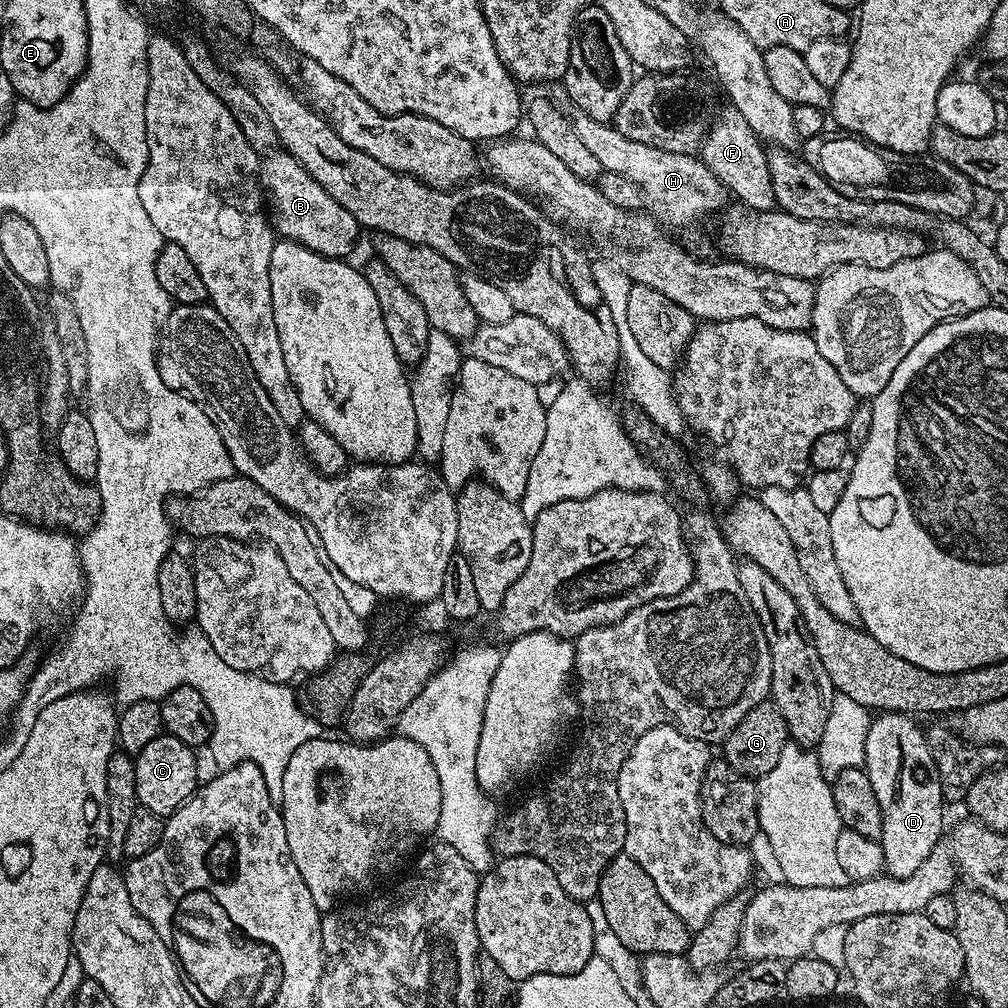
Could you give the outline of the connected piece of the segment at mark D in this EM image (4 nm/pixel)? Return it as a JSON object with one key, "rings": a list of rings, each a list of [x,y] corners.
{"rings":[[[884,710],[877,716],[880,717],[869,728],[867,725],[862,736],[862,767],[870,778],[870,786],[874,786],[874,794],[878,794],[878,806],[882,806],[882,838],[878,841],[878,852],[887,875],[909,876],[930,858],[934,846],[945,835],[946,801],[925,729],[920,729],[911,715],[902,712]]]}

